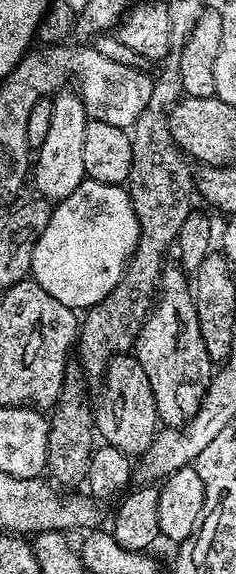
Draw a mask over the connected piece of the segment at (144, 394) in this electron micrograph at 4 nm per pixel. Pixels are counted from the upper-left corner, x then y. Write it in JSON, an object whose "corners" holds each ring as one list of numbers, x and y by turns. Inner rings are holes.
{"corners":[[121,354,108,363,102,377,103,384,100,404,98,400,98,407,95,409,99,439,122,450,130,458,139,457,152,445,152,439,156,437,158,431,156,403,154,390,150,390,150,378,146,378,146,370,142,370,135,355]]}

